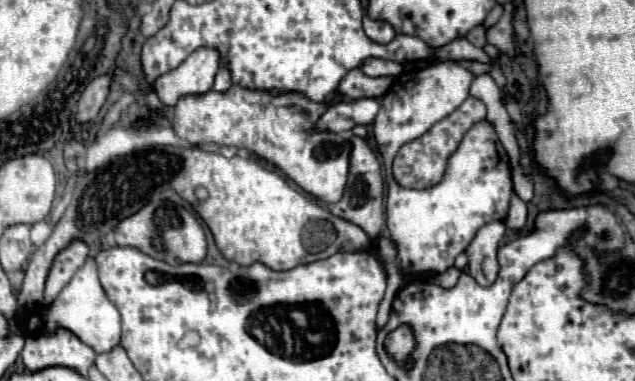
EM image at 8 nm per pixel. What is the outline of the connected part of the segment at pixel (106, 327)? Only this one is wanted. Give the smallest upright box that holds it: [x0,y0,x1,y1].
[17,258,121,354]

